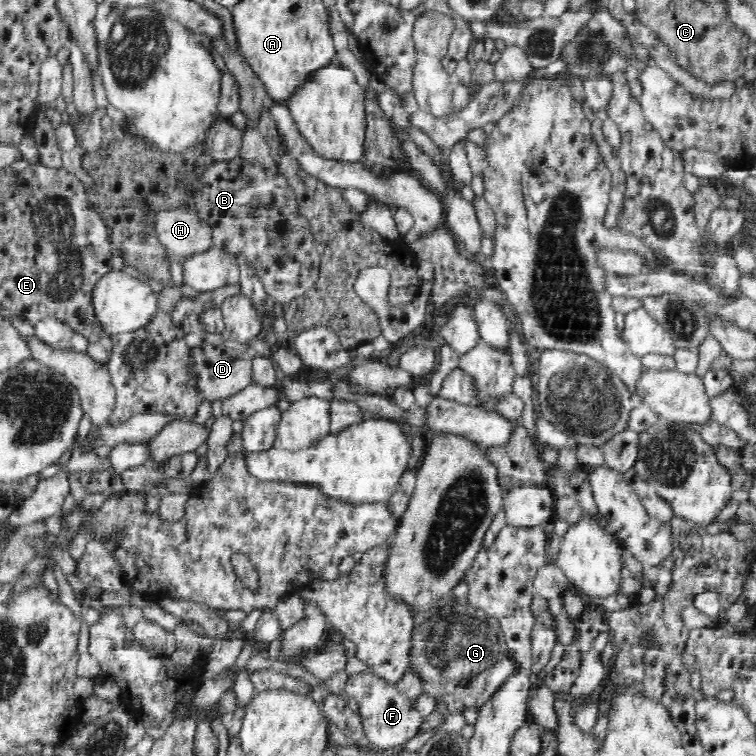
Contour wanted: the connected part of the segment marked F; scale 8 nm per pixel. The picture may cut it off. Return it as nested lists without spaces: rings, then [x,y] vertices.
[[[370,669],[354,676],[349,675],[345,692],[358,701],[364,733],[370,744],[380,750],[394,749],[406,744],[419,733],[425,719],[436,710],[434,697],[423,692],[414,702],[411,702],[398,691],[397,685],[390,685],[382,678],[374,676]]]

